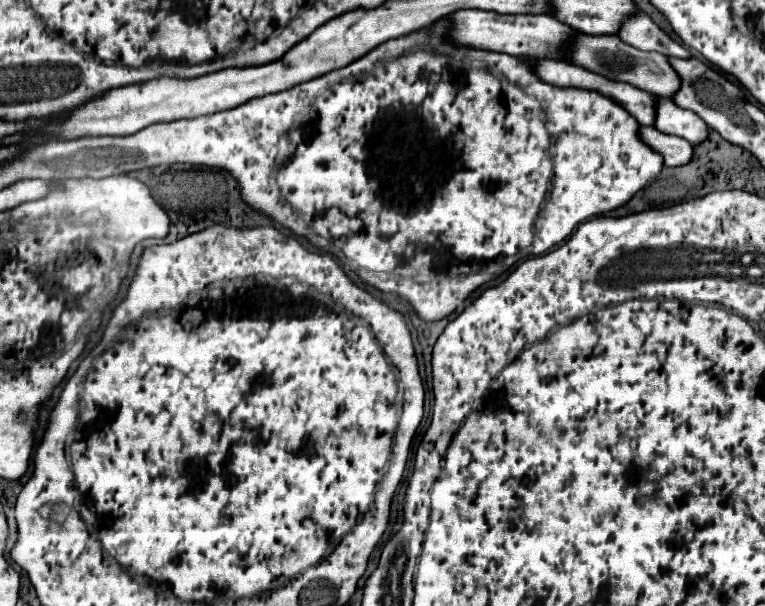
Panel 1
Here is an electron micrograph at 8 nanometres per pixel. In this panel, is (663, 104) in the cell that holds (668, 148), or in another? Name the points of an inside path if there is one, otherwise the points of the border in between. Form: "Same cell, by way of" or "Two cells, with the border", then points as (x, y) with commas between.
Two cells, with the border (654, 125), (657, 130), (665, 134), (684, 138), (687, 142), (694, 145)

